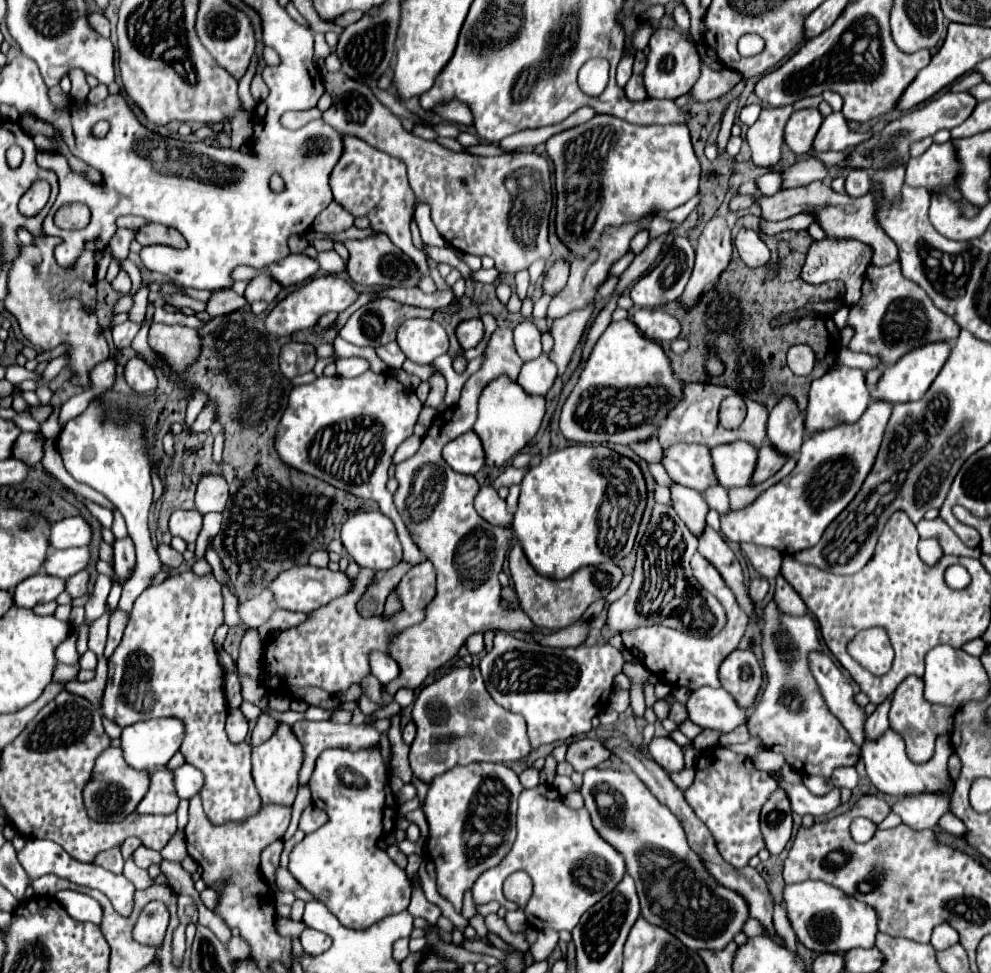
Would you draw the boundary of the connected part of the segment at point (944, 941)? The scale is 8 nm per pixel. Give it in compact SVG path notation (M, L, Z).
M940 924L934 928L932 932L932 946L936 950L944 950L944 948L950 948L952 944L958 942L958 932L954 928L950 928L950 924Z

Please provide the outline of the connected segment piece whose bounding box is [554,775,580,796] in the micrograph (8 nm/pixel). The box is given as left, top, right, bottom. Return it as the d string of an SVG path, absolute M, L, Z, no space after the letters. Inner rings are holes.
M557 775L554 779L554 786L556 786L556 790L558 790L562 796L566 796L568 792L576 792L576 790L580 790L580 788L574 786L574 782L572 782L568 776Z

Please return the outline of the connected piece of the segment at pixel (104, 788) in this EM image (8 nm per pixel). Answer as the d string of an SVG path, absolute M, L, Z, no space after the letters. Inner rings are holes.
M106 748L96 758L96 764L92 770L92 780L84 786L86 812L94 820L110 820L110 822L124 820L124 816L132 814L136 810L136 804L140 804L140 800L146 796L148 784L150 784L148 774L138 772L132 766L128 766L122 758L120 748Z

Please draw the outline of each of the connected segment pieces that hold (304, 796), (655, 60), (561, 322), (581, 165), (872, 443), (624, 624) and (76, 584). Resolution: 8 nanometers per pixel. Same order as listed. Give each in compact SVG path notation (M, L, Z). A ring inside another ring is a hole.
M309 784L298 788L298 793L292 806L292 818L288 829L283 837L283 841L288 841L298 829L298 823L303 810L312 804Z
M658 28L648 44L650 52L646 56L646 68L644 68L644 88L648 98L668 98L676 100L684 96L696 80L700 78L700 56L690 40L686 40L680 32L672 28Z
M588 304L586 308L580 308L580 310L572 310L568 316L562 316L562 318L556 318L552 322L552 336L554 336L554 348L550 352L550 358L552 362L558 366L558 374L562 374L584 334L584 328L592 316L592 310L594 310L594 304Z
M598 114L590 122L564 130L546 142L546 150L556 168L558 216L556 230L560 240L576 254L584 256L596 244L606 226L622 226L640 220L648 212L668 212L692 196L700 186L700 162L692 150L686 124L630 124L626 120Z
M872 402L856 424L840 424L824 430L802 444L802 456L796 468L758 500L740 510L722 516L722 534L732 542L752 542L796 554L812 548L822 538L826 526L850 504L876 460L892 404Z
M644 534L640 546L638 546L638 556L636 556L636 566L634 566L634 580L628 588L628 592L616 600L614 604L610 604L608 608L608 626L612 628L612 632L624 632L624 630L632 630L640 624L646 624L650 620L650 616L642 616L638 610L638 600L640 600L640 592L644 586L644 542L646 542L648 534Z
M82 570L82 572L78 572L76 576L68 578L68 580L66 580L66 592L68 592L72 598L84 596L84 594L88 592L88 572Z

